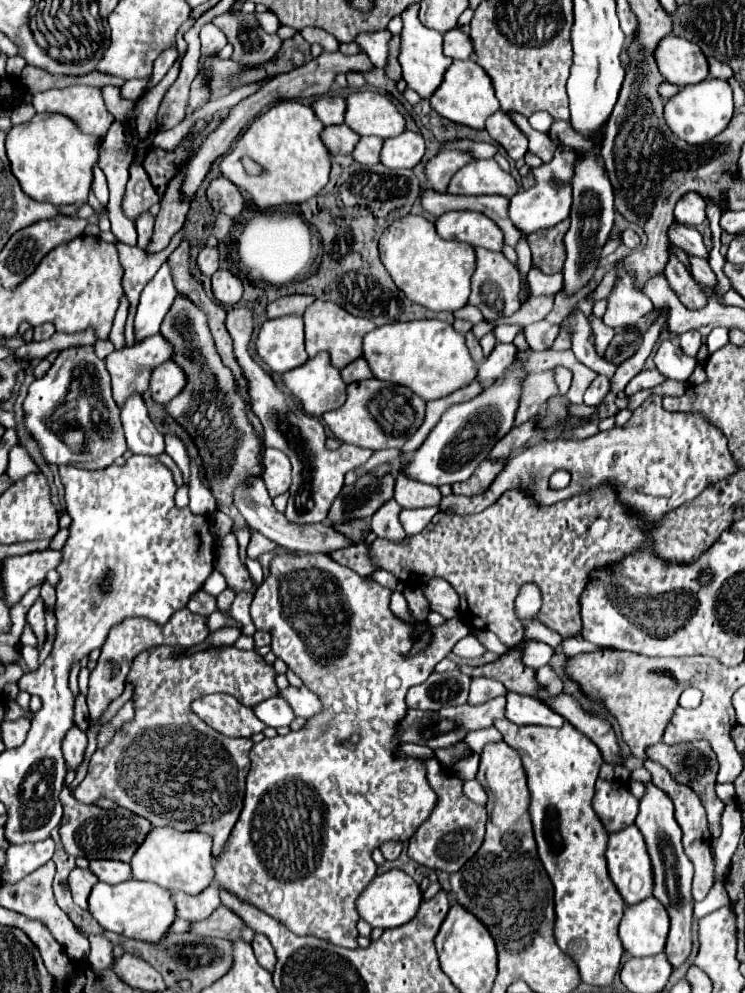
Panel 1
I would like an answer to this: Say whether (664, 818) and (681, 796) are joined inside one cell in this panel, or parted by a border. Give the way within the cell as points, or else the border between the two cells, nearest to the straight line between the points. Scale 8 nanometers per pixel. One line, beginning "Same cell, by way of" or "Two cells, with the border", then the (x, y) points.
Two cells, with the border (651, 782), (656, 788), (660, 788), (662, 792), (665, 792), (673, 801), (674, 816), (683, 834), (681, 839), (683, 849), (693, 865)

